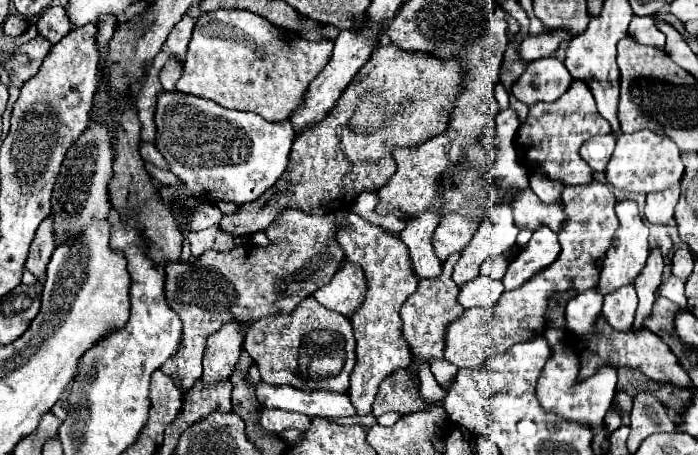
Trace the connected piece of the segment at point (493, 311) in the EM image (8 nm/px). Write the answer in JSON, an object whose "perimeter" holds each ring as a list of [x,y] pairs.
{"perimeter":[[[593,179],[587,185],[565,185],[561,201],[565,205],[569,221],[567,227],[559,231],[561,253],[557,261],[539,271],[537,275],[533,275],[519,289],[505,291],[497,305],[465,309],[465,313],[459,319],[447,325],[443,357],[455,367],[479,369],[483,365],[483,359],[487,359],[491,353],[503,353],[515,343],[535,339],[537,335],[531,333],[539,331],[543,333],[547,327],[543,315],[547,311],[549,299],[571,290],[581,293],[597,285],[599,281],[597,259],[605,255],[607,247],[611,245],[611,235],[615,233],[615,227],[619,227],[615,215],[615,195],[607,185]]]}

